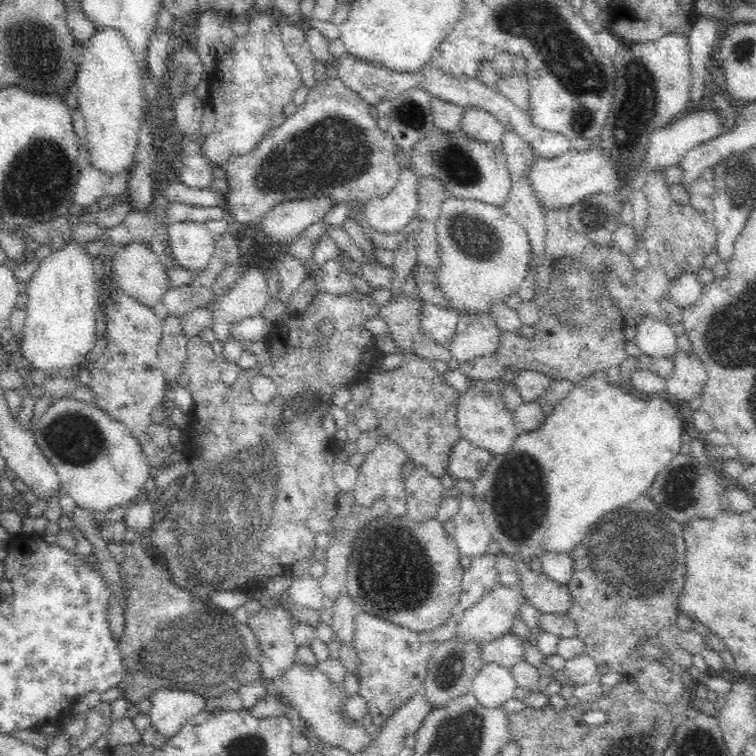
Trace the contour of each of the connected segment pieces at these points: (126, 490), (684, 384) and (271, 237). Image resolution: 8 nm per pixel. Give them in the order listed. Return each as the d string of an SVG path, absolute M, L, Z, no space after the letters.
M60 398L40 416L32 433L76 508L104 516L116 506L128 508L144 493L151 469L145 452L128 428L102 409L74 398Z
M680 350L673 361L672 376L665 380L663 396L679 409L680 406L690 405L692 400L700 396L708 375L702 367L702 361L694 354L688 356Z
M328 198L300 199L283 202L271 208L270 212L267 212L258 220L261 222L260 232L264 234L268 242L272 242L275 245L280 244L282 247L289 247L292 240L296 236L300 236L300 233L306 230L308 226L322 221L323 216L332 207L334 207L334 203L332 203L332 199Z

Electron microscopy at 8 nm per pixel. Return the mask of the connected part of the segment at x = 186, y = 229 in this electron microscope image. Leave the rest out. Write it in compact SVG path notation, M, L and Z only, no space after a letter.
M175 222L169 226L170 249L180 267L194 275L204 272L215 252L215 238L205 223Z

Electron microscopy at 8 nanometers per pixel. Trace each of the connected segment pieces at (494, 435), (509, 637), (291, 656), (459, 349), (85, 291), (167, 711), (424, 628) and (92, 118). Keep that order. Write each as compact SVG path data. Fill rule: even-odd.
M476 380L470 390L460 394L457 405L457 423L462 438L474 446L490 453L492 457L505 455L512 450L514 441L519 437L513 413L505 406L501 386L496 380Z
M512 632L499 636L481 648L482 664L496 663L511 672L519 662L525 660L521 640Z
M276 606L264 607L260 612L248 615L247 622L247 625L254 631L261 648L261 677L268 678L271 684L275 684L294 663L311 667L321 665L310 647L299 647L295 643L293 637L294 619L284 609Z
M462 313L458 333L449 344L453 358L464 364L475 358L494 354L504 333L488 313Z
M68 241L64 248L52 252L48 258L39 261L40 268L32 280L25 284L25 292L28 294L28 308L25 310L27 318L25 328L20 338L20 353L26 362L28 370L40 370L47 378L62 378L66 372L82 368L85 372L79 377L84 377L88 367L82 367L82 363L91 354L98 340L96 334L96 299L98 296L95 284L94 258L86 253L86 248L77 246L76 242Z
M162 689L149 700L152 703L149 715L154 733L170 739L182 730L188 720L206 710L208 698L192 690Z
M382 514L378 518L372 517L370 522L367 522L357 530L357 536L354 538L350 554L348 554L348 568L346 570L347 595L356 603L358 610L362 610L374 617L384 619L392 624L402 626L414 633L428 633L442 626L456 608L460 600L462 590L462 577L464 568L460 566L460 554L455 544L454 538L450 537L444 529L444 523L438 521L436 517L432 517L424 522L408 520L405 516L396 516L395 514Z
M100 27L83 46L78 64L77 106L86 121L86 140L91 166L116 174L124 171L132 160L145 114L143 80L140 64L124 35L112 27Z

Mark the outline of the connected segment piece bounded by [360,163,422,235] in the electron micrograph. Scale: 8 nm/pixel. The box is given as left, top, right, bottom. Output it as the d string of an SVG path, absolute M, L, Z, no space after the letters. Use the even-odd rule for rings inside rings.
M411 166L404 167L401 170L400 178L396 188L389 192L384 198L373 198L366 203L363 211L360 212L364 216L364 220L368 222L370 228L378 232L378 234L396 234L404 230L412 220L417 218L417 210L419 207L419 180L422 178Z

